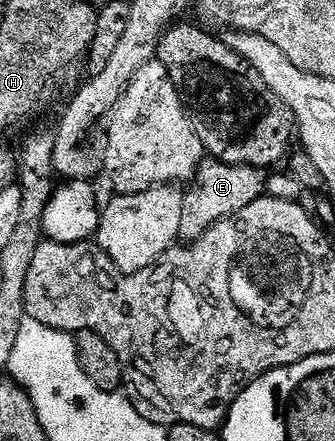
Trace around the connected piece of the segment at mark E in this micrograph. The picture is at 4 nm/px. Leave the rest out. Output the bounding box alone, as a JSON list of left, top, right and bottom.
[180,157,265,241]

